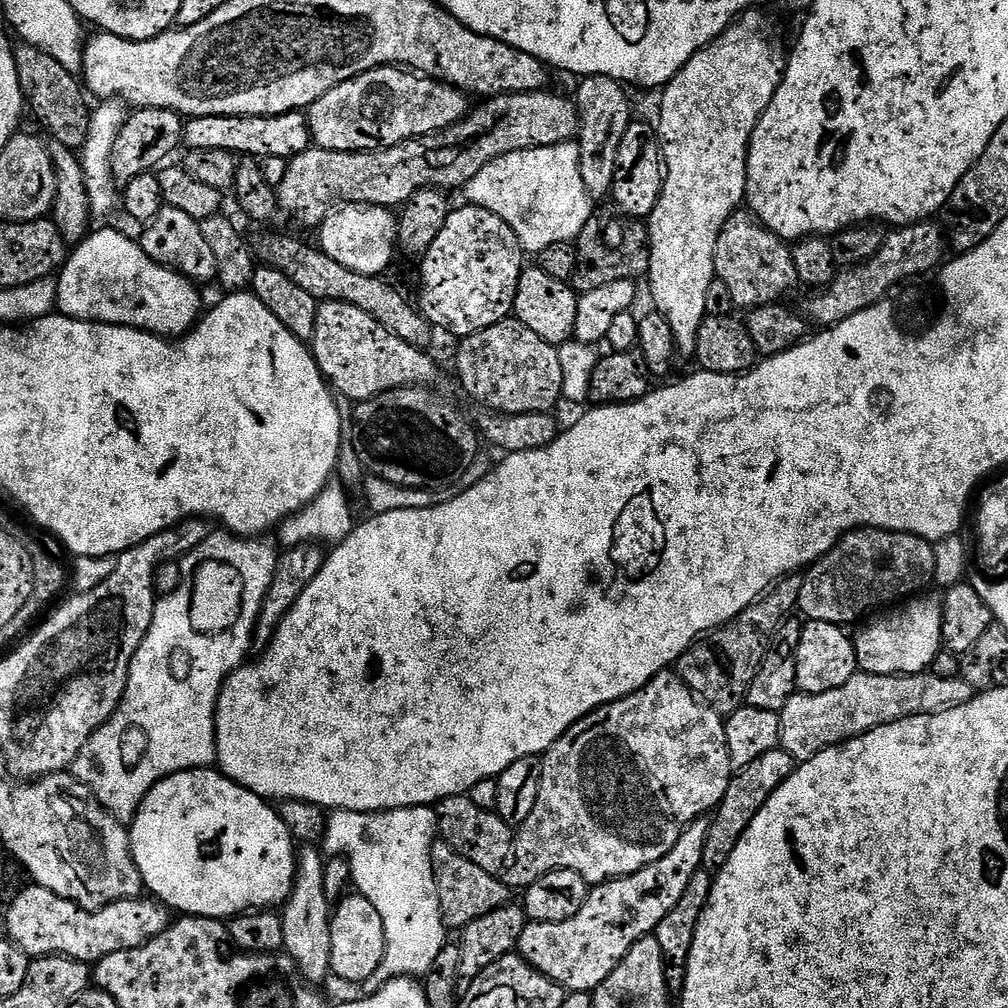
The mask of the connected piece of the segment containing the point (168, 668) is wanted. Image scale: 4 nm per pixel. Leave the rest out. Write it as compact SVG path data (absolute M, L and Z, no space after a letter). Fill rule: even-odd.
M223 534L224 536L213 535L211 539L202 542L195 552L191 553L190 558L184 558L179 561L181 572L184 580L176 589L169 591L167 594L161 595L156 602L154 610L154 618L148 633L144 635L144 641L140 644L140 649L134 654L132 665L130 666L130 674L128 675L128 685L124 691L124 696L120 700L116 712L99 730L86 742L86 746L80 752L80 756L73 762L70 769L71 775L81 780L84 784L92 789L92 793L96 796L97 802L112 814L115 820L121 822L131 821L132 817L139 812L144 796L153 786L160 780L165 780L167 776L173 776L175 772L185 772L191 768L211 768L217 763L216 759L216 712L220 705L220 695L224 689L224 682L245 663L244 655L251 649L254 644L254 629L256 626L256 617L264 601L264 596L268 592L268 586L262 586L262 578L258 578L255 571L248 575L247 584L240 584L240 580L244 580L244 576L236 576L236 572L240 572L240 568L244 568L244 560L254 560L257 555L255 543L245 542L243 539L237 538L232 534Z

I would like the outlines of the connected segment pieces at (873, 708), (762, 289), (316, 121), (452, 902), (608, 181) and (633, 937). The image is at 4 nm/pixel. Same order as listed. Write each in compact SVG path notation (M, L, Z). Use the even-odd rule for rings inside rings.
M857 671L850 682L838 686L838 690L826 690L813 696L809 692L800 692L792 696L779 712L780 743L797 762L803 762L830 746L852 740L883 724L962 706L970 702L973 695L970 682L961 680L959 676L938 678L931 671L915 672L913 676L879 676Z
M748 210L733 212L732 217L722 226L718 242L714 246L714 266L716 267L716 279L726 282L726 286L730 289L730 298L733 305L737 309L741 308L741 310L783 301L785 299L783 296L792 287L797 287L798 284L791 247L781 240L779 236L776 236L771 229L765 227Z
M385 66L372 68L361 76L342 82L318 102L314 102L307 109L306 115L312 126L312 138L317 149L325 152L370 152L377 146L393 148L395 144L407 140L427 138L434 132L458 123L470 111L467 98L469 99L456 85L443 79L428 74L417 75L415 71L400 66Z
M437 842L432 846L432 866L436 870L436 886L440 891L440 910L444 913L444 923L449 929L462 930L470 922L490 914L495 908L503 908L510 900L510 889L499 875L487 872L474 862L468 860L462 854L458 854L443 842Z
M585 76L574 93L576 105L580 108L580 173L589 196L607 197L612 191L614 170L618 162L618 146L629 124L633 123L632 104L628 101L629 89L620 81L609 76Z
M701 818L685 828L678 842L658 862L646 866L629 876L618 876L615 880L606 880L595 885L589 891L582 910L574 918L566 918L566 922L550 922L549 924L525 923L520 943L519 955L523 956L533 967L544 972L557 984L563 985L568 992L595 993L596 988L606 978L610 978L613 970L622 962L622 958L643 936L655 933L656 927L678 906L682 894L686 894L686 886L690 886L690 878L701 871L704 862L704 847L708 837L709 821Z

